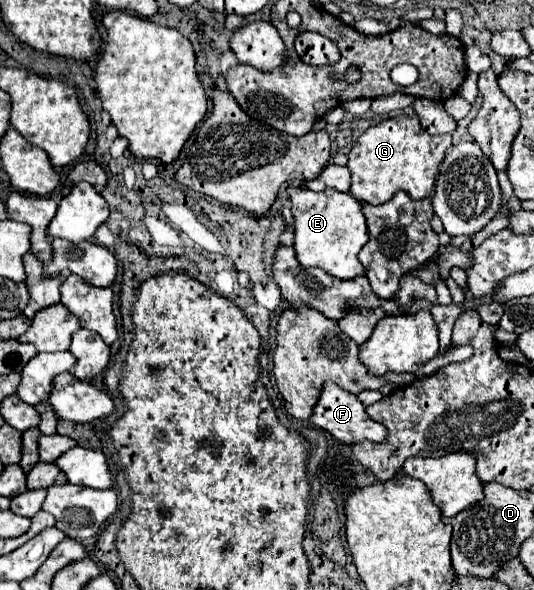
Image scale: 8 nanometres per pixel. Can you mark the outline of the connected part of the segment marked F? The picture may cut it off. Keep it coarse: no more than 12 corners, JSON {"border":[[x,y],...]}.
{"border":[[326,382],[310,414],[316,428],[346,444],[380,442],[354,394]]}

